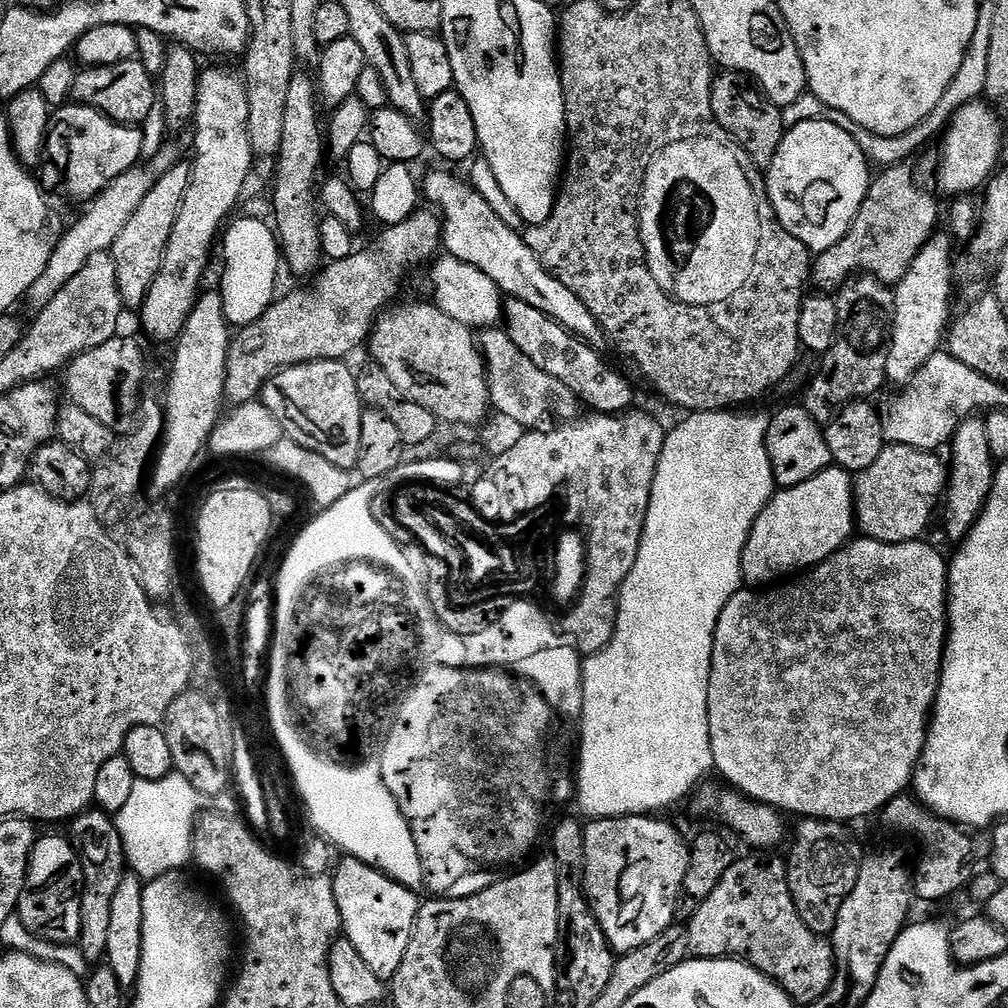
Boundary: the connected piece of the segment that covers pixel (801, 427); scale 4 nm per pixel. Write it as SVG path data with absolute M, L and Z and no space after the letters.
M802 406L771 413L766 430L766 454L770 454L772 473L780 488L793 488L802 482L810 482L810 478L814 478L819 472L833 467L824 428Z

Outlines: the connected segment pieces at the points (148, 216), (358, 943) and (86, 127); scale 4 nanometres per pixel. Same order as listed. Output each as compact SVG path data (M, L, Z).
M177 162L169 172L142 198L142 206L134 210L134 218L126 222L126 230L118 234L114 246L110 249L116 263L118 290L125 309L139 310L144 307L144 299L162 266L162 258L166 254L166 246L170 242L170 230L174 230L174 222L178 222L178 210L182 210L184 195L192 177L191 167L187 163Z
M345 855L344 861L337 863L332 876L334 898L338 902L338 914L342 925L343 935L350 942L354 942L354 950L362 954L362 959L374 974L382 981L391 981L393 974L402 966L402 958L406 958L406 946L410 946L412 931L416 925L416 916L420 912L421 897L413 889L402 886L397 880L391 880L379 868L372 868L366 862L354 856Z
M69 102L59 109L58 116L68 127L68 166L66 188L76 200L91 202L122 174L141 163L144 136L139 127L114 122L106 114L85 104Z

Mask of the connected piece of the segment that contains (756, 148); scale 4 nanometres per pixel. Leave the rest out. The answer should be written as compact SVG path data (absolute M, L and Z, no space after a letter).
M721 71L712 86L712 109L717 122L732 135L735 147L746 150L757 168L766 170L770 162L774 162L774 154L778 154L778 146L782 146L786 131L784 113L760 91L751 76L743 72Z

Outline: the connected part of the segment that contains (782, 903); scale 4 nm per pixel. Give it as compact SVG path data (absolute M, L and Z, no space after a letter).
M752 854L733 859L730 870L722 874L722 882L714 886L714 894L698 906L698 910L687 921L688 950L693 957L701 960L742 960L762 974L766 974L780 986L797 1005L810 1006L830 990L830 982L836 973L836 959L831 943L825 937L814 934L798 914L794 898L788 885L788 865L785 857L776 854Z

